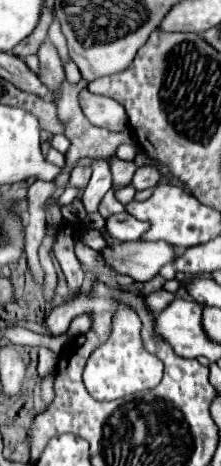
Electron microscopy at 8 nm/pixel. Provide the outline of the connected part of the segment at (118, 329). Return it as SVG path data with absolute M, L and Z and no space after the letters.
M119 302L117 310L111 318L111 336L109 342L99 346L87 360L87 366L83 370L83 382L89 390L89 394L95 400L117 400L127 394L151 390L161 382L163 376L163 364L159 356L145 350L141 340L141 318L137 312L129 306Z

